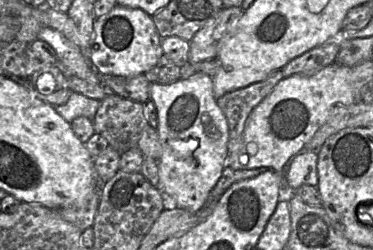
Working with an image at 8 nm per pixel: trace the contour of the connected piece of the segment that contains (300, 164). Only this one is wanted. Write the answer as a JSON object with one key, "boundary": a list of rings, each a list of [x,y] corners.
{"boundary":[[[303,150],[291,159],[285,178],[289,187],[296,190],[302,185],[317,187],[317,153],[310,150]]]}

